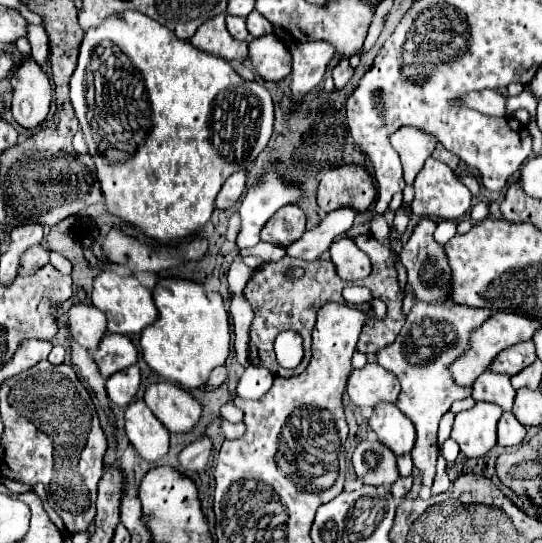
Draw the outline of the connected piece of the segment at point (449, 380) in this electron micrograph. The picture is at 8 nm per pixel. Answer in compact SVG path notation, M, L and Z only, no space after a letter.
M415 301L409 315L421 321L409 321L403 325L401 333L393 343L377 351L377 363L387 371L395 373L401 383L401 393L397 399L397 407L403 415L407 415L417 429L417 443L411 451L413 465L421 471L423 485L433 485L435 463L439 455L437 445L437 425L443 413L449 411L451 403L457 399L465 399L471 395L471 387L457 387L453 377L449 375L449 363L457 359L457 355L465 353L469 347L469 335L489 319L493 311L481 311L477 307L449 307L441 303L425 303Z

